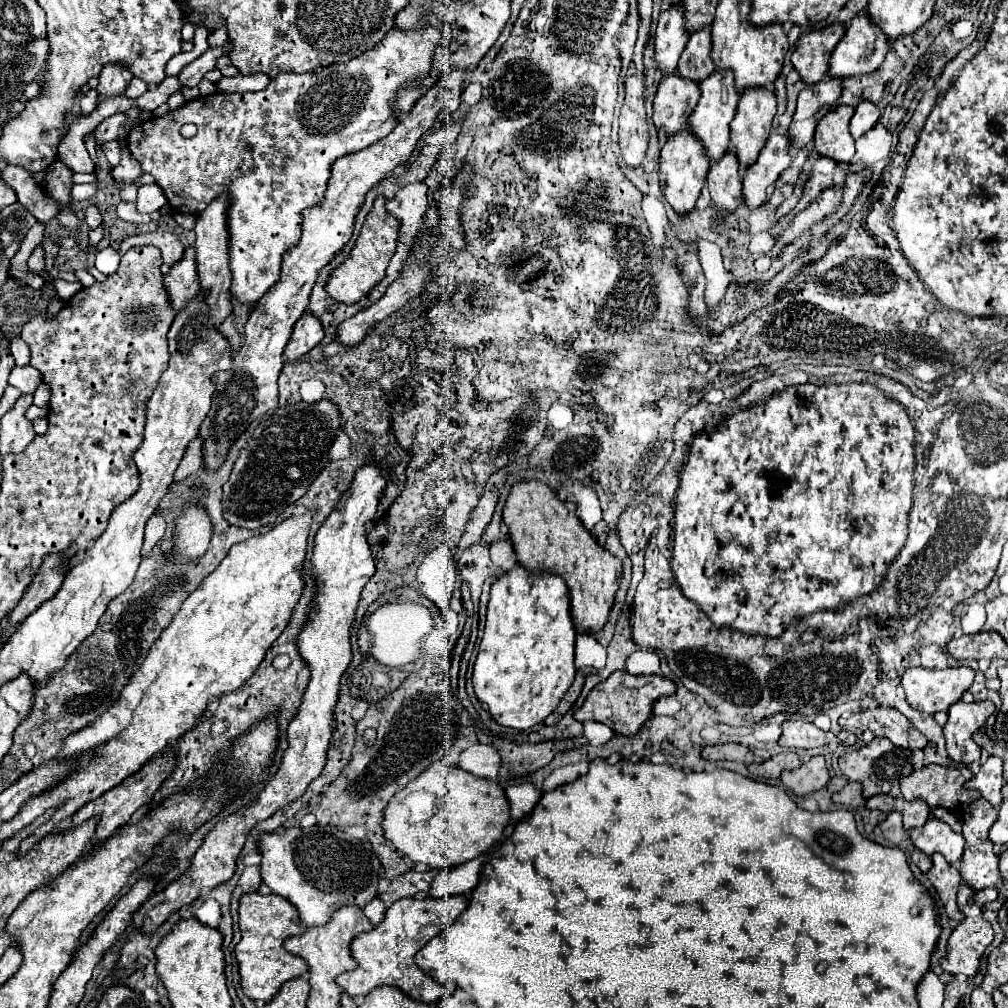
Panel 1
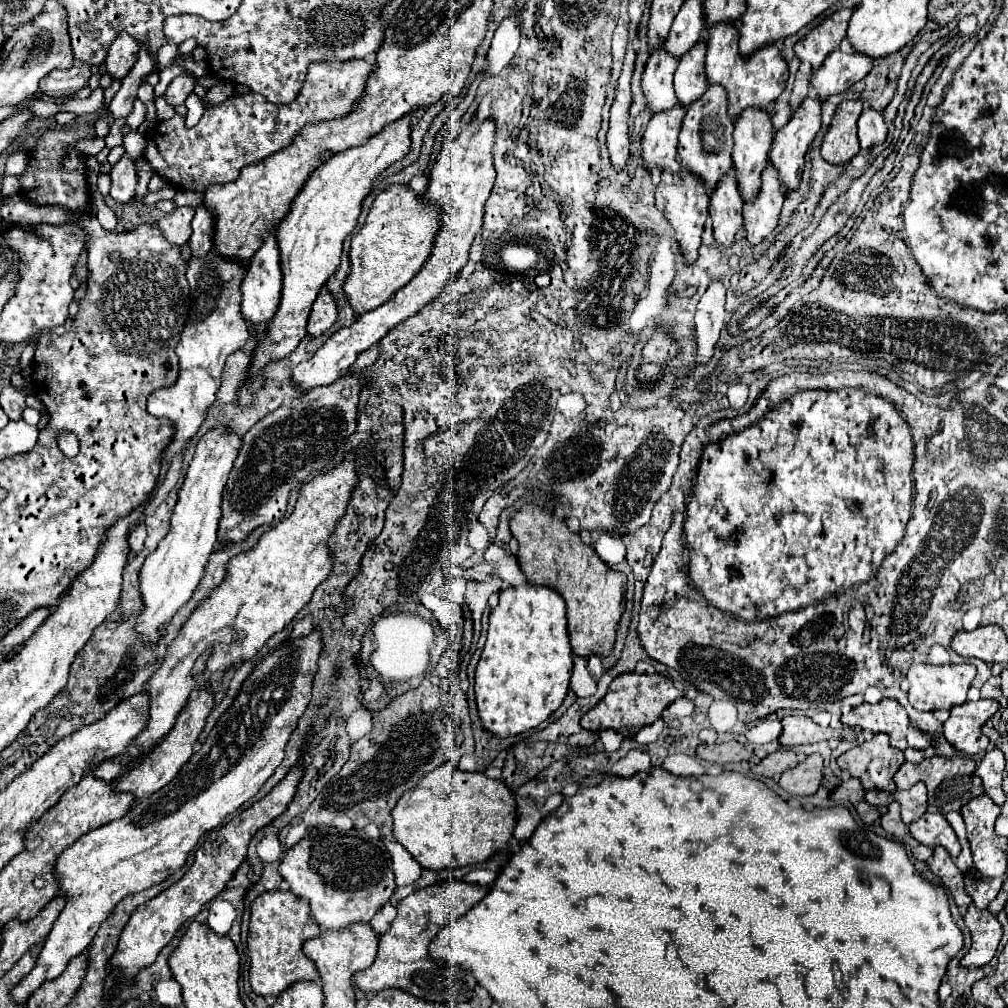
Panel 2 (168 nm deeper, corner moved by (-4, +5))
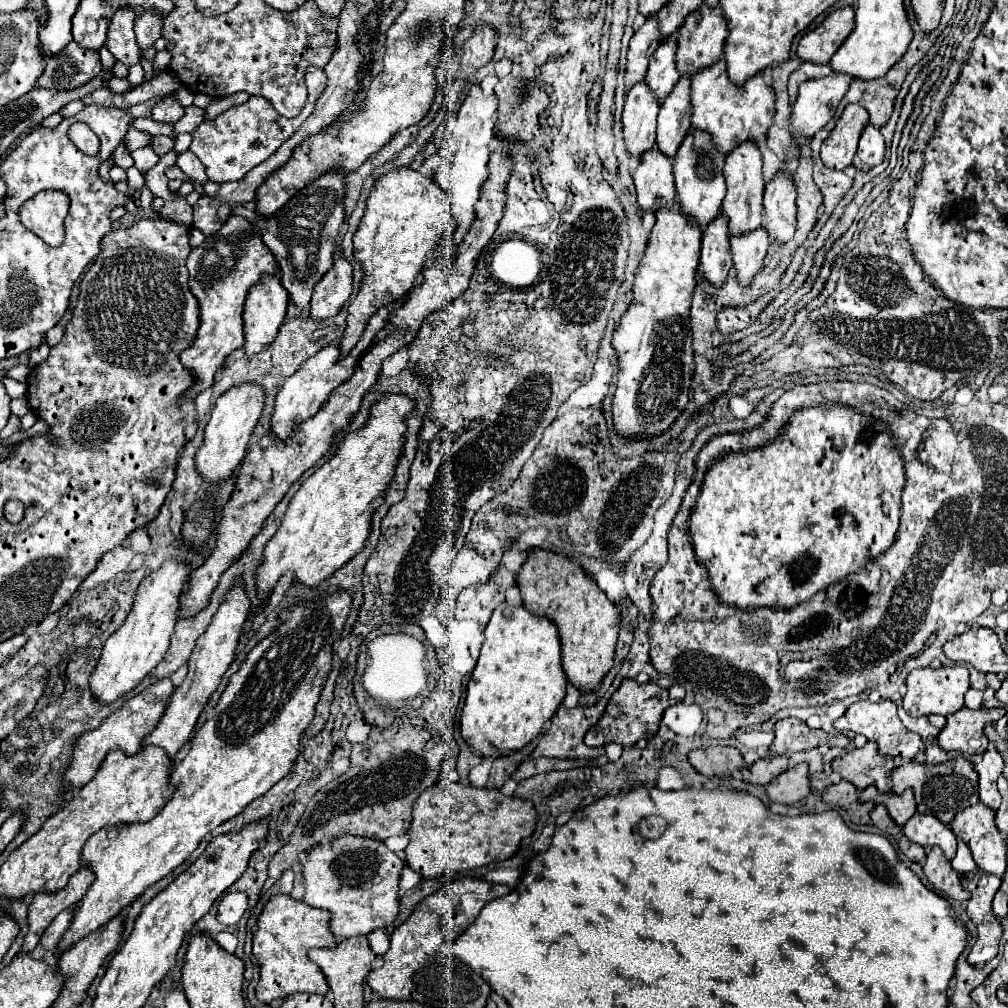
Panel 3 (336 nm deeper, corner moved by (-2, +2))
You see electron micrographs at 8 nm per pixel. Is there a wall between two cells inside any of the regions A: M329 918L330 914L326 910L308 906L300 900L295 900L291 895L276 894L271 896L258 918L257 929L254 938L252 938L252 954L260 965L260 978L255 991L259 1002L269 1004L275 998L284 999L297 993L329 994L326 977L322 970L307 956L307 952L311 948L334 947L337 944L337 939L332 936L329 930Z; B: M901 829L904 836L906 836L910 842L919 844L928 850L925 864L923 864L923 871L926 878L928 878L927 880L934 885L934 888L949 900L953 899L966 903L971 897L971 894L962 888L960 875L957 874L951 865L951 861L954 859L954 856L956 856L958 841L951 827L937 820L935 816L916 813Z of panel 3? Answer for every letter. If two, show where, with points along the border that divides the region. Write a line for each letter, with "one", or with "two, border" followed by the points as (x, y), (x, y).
A: one
B: two, border (928, 850), (932, 846), (937, 845), (950, 861)

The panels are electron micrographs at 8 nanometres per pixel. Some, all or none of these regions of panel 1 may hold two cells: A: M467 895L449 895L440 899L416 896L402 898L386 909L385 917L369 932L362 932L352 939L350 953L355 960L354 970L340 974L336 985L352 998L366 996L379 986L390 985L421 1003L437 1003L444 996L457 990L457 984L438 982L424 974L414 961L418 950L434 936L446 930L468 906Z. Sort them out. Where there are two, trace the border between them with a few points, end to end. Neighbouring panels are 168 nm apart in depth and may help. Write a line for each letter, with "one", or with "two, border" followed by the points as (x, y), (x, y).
A: one

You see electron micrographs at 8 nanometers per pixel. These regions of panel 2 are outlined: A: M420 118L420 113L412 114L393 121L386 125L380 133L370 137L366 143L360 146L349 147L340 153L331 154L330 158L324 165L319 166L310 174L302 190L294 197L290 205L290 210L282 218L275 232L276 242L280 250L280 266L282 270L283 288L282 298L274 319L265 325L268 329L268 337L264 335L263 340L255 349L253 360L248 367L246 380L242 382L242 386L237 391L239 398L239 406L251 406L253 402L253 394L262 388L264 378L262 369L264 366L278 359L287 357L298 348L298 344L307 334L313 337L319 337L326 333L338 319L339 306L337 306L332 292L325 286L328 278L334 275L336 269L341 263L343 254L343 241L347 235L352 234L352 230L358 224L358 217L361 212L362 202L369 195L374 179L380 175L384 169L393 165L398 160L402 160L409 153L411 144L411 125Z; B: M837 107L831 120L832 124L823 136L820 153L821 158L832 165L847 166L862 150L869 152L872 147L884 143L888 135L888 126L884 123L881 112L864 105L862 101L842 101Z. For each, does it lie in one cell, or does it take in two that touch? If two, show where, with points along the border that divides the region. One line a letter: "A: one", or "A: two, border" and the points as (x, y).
A: two, border (324, 285), (317, 293), (311, 306), (306, 324), (308, 333)
B: two, border (864, 105), (856, 122), (858, 146), (861, 150)

